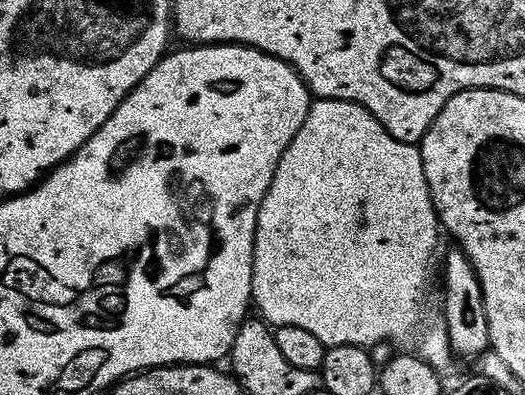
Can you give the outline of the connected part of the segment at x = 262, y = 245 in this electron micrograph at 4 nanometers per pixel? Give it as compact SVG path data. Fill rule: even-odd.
M315 98L308 109L308 117L304 117L304 125L300 125L300 129L296 133L296 137L292 137L292 141L288 145L288 149L284 149L284 153L280 157L280 161L276 165L276 173L272 177L272 185L268 185L268 193L264 193L264 201L258 210L256 217L256 229L254 230L254 264L252 265L252 293L250 298L253 306L258 307L257 314L261 316L267 324L279 327L280 325L300 325L300 329L308 329L308 333L316 333L316 337L320 337L320 341L326 347L335 347L336 345L356 345L357 347L373 348L375 343L384 343L389 341L391 344L407 343L407 348L413 349L420 358L428 361L428 365L432 365L439 373L445 372L445 367L452 360L452 352L450 349L450 338L446 332L446 324L437 314L436 316L430 312L430 307L426 304L426 290L430 287L430 258L434 255L434 246L438 243L438 231L440 235L440 224L438 215L434 212L434 202L430 196L428 189L428 181L424 181L424 165L422 164L421 150L415 144L405 143L396 137L392 137L392 133L388 133L388 129L384 129L384 125L380 125L380 121L376 121L376 117L372 117L372 113L368 113L368 109L364 109L359 103L353 103L347 99L319 99Z

